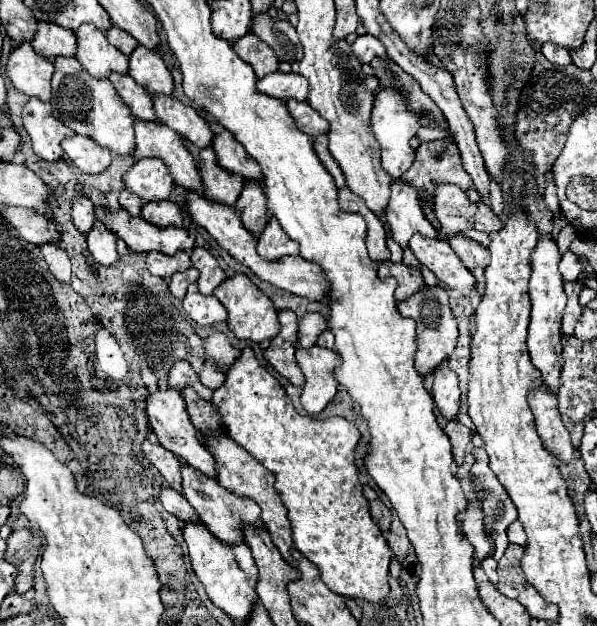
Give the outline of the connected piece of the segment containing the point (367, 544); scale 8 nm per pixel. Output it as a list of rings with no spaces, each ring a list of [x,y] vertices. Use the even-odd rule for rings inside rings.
[[[250,347],[242,349],[240,357],[226,371],[226,381],[214,389],[212,405],[216,407],[228,435],[242,445],[254,459],[258,459],[270,473],[274,473],[274,489],[288,509],[292,525],[294,545],[304,557],[308,557],[318,569],[322,581],[338,595],[380,603],[388,595],[388,565],[392,551],[374,525],[368,509],[368,499],[362,495],[362,483],[358,479],[358,467],[354,463],[354,449],[360,439],[360,431],[354,423],[342,417],[330,417],[324,421],[312,417],[298,417],[294,405],[288,405],[288,395],[254,357]]]

